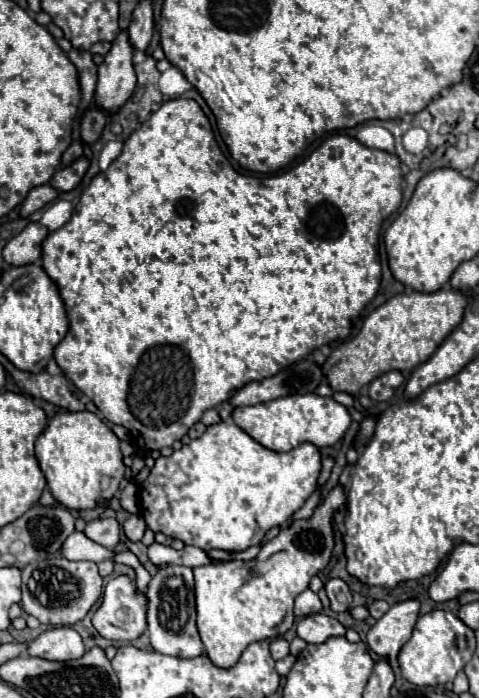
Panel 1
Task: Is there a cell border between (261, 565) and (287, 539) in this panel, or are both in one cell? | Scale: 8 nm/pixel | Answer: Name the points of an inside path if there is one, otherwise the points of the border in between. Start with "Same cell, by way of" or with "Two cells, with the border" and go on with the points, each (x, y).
Same cell, by way of (289, 558)

